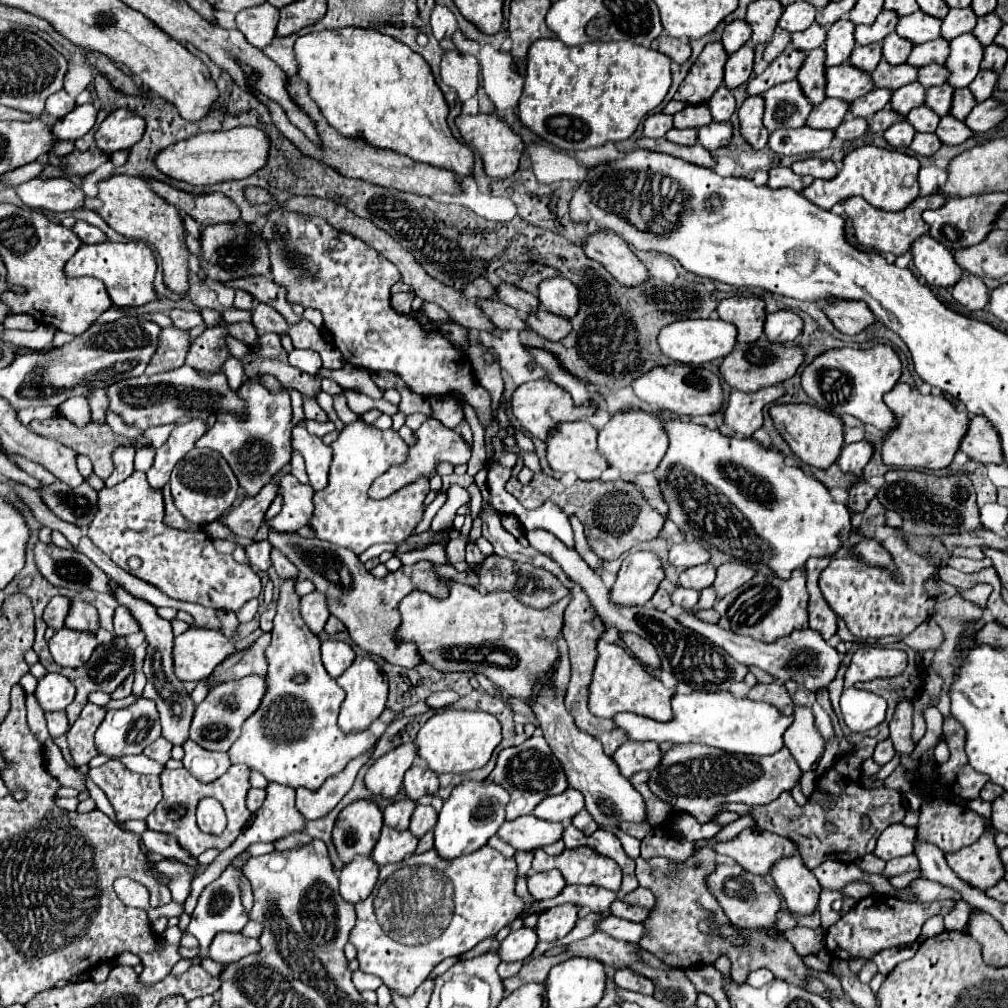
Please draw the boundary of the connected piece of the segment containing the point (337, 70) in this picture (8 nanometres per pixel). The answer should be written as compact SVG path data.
M341 28L321 30L297 38L295 54L299 60L299 78L309 84L309 94L317 102L327 122L343 136L365 138L367 144L383 150L393 150L401 156L409 156L415 162L425 162L437 168L449 168L459 180L473 176L475 154L469 146L455 140L447 126L449 106L443 92L435 84L431 66L415 54L409 46L391 36L383 36L377 30L365 28Z

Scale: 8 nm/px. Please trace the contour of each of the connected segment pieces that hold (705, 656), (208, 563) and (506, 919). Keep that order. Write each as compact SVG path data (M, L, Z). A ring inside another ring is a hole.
M541 528L527 530L525 538L529 540L529 544L533 548L541 550L543 554L547 554L555 562L559 562L563 572L569 578L573 578L573 582L577 582L587 592L591 604L599 612L605 626L615 626L619 632L635 632L635 634L643 636L645 640L649 640L655 646L655 650L659 652L661 670L671 672L677 678L677 682L685 682L687 686L691 686L697 692L721 692L721 690L729 690L731 684L741 682L745 678L747 666L735 662L729 654L725 654L725 650L721 650L719 646L715 646L713 642L703 638L701 634L697 634L689 628L683 628L677 620L673 620L665 612L659 612L651 602L647 602L643 606L617 606L615 602L611 602L609 588L605 588L599 574L593 568L589 568L585 564L585 560L573 548L567 548L559 538L555 538L547 530L541 530Z
M133 472L127 480L113 488L103 488L99 492L99 512L95 514L95 520L91 522L87 536L89 540L103 550L117 566L121 566L125 572L153 584L161 592L165 592L169 598L183 600L183 602L195 602L209 608L221 608L221 610L233 610L237 612L247 600L257 598L261 592L261 580L259 576L243 564L237 564L231 554L219 554L213 548L211 538L201 532L183 532L173 530L163 524L163 494L161 490L153 490L147 484L145 472Z
M483 846L481 850L477 850L473 854L453 858L453 860L441 858L437 854L437 850L427 850L423 854L415 854L415 862L429 864L429 866L445 872L445 876L453 882L455 910L453 910L453 902L447 902L447 906L441 908L443 918L439 920L439 924L449 924L449 916L453 912L451 924L441 934L437 934L437 938L433 938L433 942L425 942L421 946L409 946L405 942L397 942L395 938L389 938L387 934L389 934L389 930L393 930L393 924L395 924L395 904L403 904L403 908L397 908L399 914L403 914L403 916L399 916L397 922L405 924L405 896L395 896L397 898L397 902L395 902L393 878L389 878L387 882L383 882L379 886L377 894L369 894L369 898L365 902L359 902L355 906L357 924L351 930L351 938L349 938L357 948L359 968L367 974L379 976L387 988L393 988L405 996L411 996L427 980L429 972L439 962L443 962L449 956L459 956L459 954L471 950L485 938L497 936L497 932L503 926L511 924L523 910L523 902L515 894L517 862L515 862L515 858L505 858L501 852L493 850L491 846ZM373 908L377 910L377 916L375 916Z

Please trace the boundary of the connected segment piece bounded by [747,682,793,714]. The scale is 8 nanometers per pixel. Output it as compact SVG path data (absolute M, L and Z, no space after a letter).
M771 682L771 684L755 684L749 694L753 700L761 700L767 704L773 704L779 712L791 714L793 712L793 700L787 694L787 688L781 682Z

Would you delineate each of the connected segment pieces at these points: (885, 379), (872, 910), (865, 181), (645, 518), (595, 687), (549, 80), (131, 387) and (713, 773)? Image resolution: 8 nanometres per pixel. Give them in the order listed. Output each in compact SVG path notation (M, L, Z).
M879 344L869 350L839 348L839 350L825 352L803 370L801 386L807 392L807 396L817 402L821 410L831 412L835 416L851 414L859 418L863 424L877 426L877 430L887 434L887 430L891 430L897 424L897 418L885 406L883 394L893 390L899 378L901 378L899 356L889 346Z
M873 894L847 912L843 918L839 918L825 936L827 950L839 958L839 960L851 960L851 958L871 958L879 950L893 948L893 946L905 946L919 938L921 926L927 918L941 914L945 916L955 906L955 900L943 900L943 902L917 902L917 904L903 904L895 896L885 894Z
M863 146L845 156L843 168L837 174L837 178L815 180L801 194L823 210L831 210L835 204L839 204L851 196L861 196L875 208L899 212L899 210L905 210L905 206L909 206L919 196L917 174L919 174L919 160L915 156L909 156L909 154L903 154L897 150Z
M539 472L533 476L529 484L521 484L517 478L511 478L505 490L513 494L528 510L536 509L545 500L551 500L569 516L571 514L587 516L587 520L583 522L587 542L593 548L593 552L603 560L615 560L635 544L657 538L665 522L665 516L659 514L655 508L651 508L651 504L635 488L635 484L625 480L615 480L615 482L577 480L571 488L565 488L559 480L547 476L545 472Z
M599 640L597 652L599 652L599 658L593 670L593 682L591 682L591 694L589 694L591 714L599 718L613 718L619 712L633 712L659 722L673 720L671 698L675 694L675 688L665 688L659 678L651 676L643 668L643 664L637 662L637 658L629 656L617 644L607 644L605 640Z
M559 38L537 40L527 54L525 88L519 100L519 118L523 126L535 132L545 142L561 150L587 150L603 146L605 142L627 140L639 122L655 110L671 86L671 60L655 50L641 48L631 42L593 42L581 46L567 46Z
M181 366L177 370L169 370L155 376L137 376L129 380L121 380L117 384L111 384L107 388L109 396L109 408L119 414L129 426L147 430L151 426L163 426L173 424L175 420L189 416L189 418L201 418L201 410L237 410L241 412L243 400L233 392L225 380L223 374L211 374L203 376L197 370L189 366Z
M675 744L671 750L663 752L659 766L649 772L647 784L649 790L661 802L671 804L675 812L691 814L699 824L707 824L721 814L727 802L761 806L777 800L781 792L795 788L801 774L787 748L781 748L773 756L747 756L729 754L705 744Z

